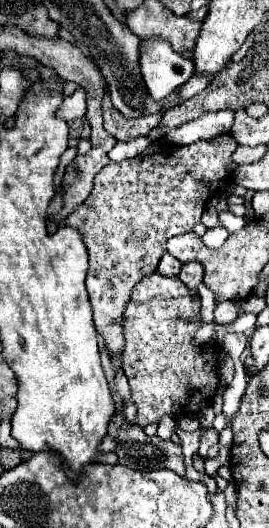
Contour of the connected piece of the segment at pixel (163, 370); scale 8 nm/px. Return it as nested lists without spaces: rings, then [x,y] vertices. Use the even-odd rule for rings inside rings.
[[[154,272],[136,284],[122,322],[126,338],[122,368],[132,390],[132,400],[138,406],[140,426],[158,422],[160,416],[172,412],[174,404],[180,404],[186,412],[198,412],[216,394],[216,346],[194,346],[192,334],[198,326],[202,326],[200,300],[194,294],[190,296],[190,290],[178,278]]]

